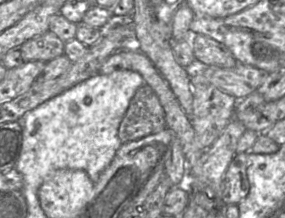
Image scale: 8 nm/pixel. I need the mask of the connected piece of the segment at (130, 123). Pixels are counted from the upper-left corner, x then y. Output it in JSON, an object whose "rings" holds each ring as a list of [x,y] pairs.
{"rings":[[[145,84],[130,101],[118,128],[118,137],[122,143],[127,143],[156,134],[166,127],[163,106],[154,90]]]}

